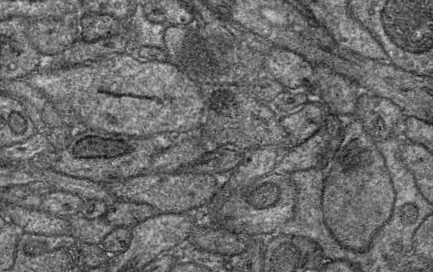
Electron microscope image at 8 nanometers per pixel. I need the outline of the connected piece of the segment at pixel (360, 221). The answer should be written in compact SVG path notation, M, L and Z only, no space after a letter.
M351 117L342 129L342 142L332 159L321 165L324 174L322 209L326 225L336 240L345 248L365 251L376 232L389 220L395 201L395 191L385 160L377 149L375 140L365 131L357 117Z

